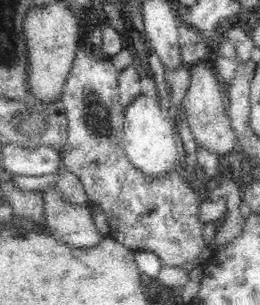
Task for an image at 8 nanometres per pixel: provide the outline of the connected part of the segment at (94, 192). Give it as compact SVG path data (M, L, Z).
M83 48L74 57L75 62L70 66L60 98L68 118L68 137L61 150L61 165L81 179L88 200L99 203L101 210L105 211L105 216L109 219L109 237L113 240L135 252L157 254L163 266L181 267L193 262L206 246L203 238L205 223L199 219L199 204L203 202L201 194L194 190L185 178L181 178L175 169L157 180L152 180L133 166L122 150L124 108L119 102L120 70L111 64L109 58L93 60L83 52Z

